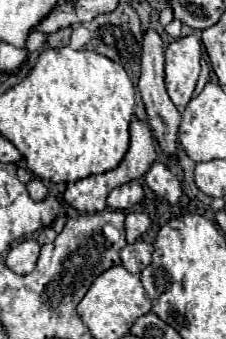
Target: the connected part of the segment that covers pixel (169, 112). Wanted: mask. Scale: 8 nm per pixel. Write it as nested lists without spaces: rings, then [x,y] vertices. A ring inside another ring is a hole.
[[[145,31],[143,35],[143,57],[141,57],[141,77],[139,77],[139,91],[149,115],[149,127],[153,129],[153,135],[159,143],[159,147],[163,149],[163,153],[167,157],[175,155],[177,149],[177,133],[179,133],[179,123],[181,123],[181,113],[179,109],[173,105],[173,101],[167,95],[165,89],[165,54],[163,48],[163,41],[159,34],[155,31]],[[151,35],[151,37],[147,37]]]

